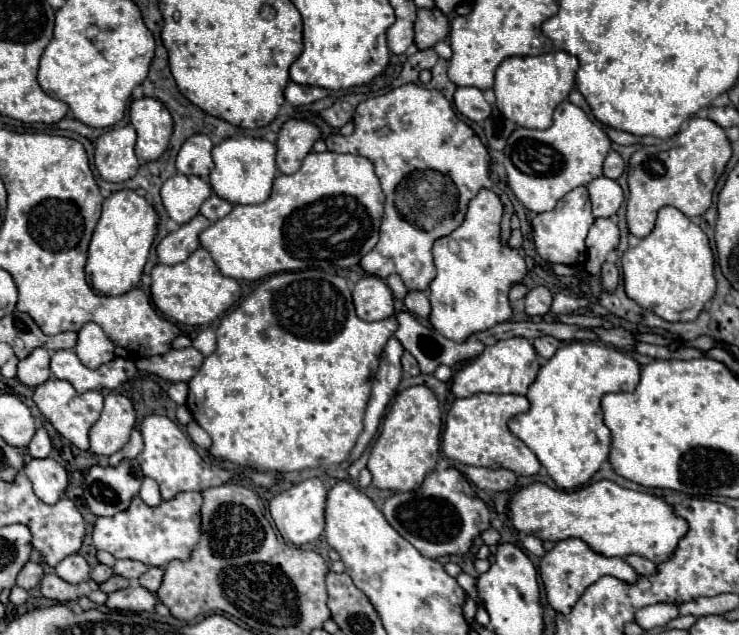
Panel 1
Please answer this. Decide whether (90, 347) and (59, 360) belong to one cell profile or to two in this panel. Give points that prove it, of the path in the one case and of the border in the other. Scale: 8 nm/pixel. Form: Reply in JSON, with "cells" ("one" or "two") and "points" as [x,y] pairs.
{"cells":"two","points":[[75,350],[81,363],[89,369],[98,369],[101,365],[113,361],[116,357]]}

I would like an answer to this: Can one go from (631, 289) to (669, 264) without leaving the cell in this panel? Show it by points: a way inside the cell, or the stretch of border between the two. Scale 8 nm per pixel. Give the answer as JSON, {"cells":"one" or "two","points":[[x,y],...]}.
{"cells":"one","points":[[648,275]]}

